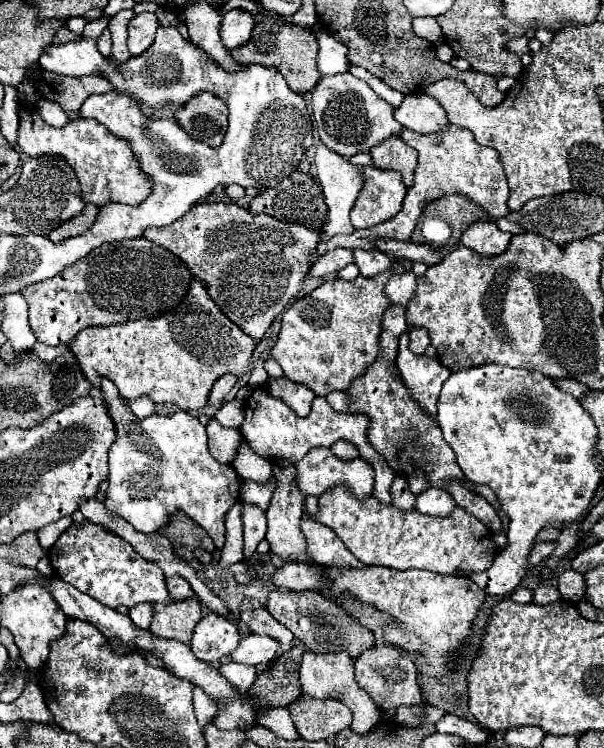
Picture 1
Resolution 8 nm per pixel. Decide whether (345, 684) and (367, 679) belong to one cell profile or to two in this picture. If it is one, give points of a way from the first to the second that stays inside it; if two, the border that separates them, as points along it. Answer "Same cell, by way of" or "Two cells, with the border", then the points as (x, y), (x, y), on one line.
Two cells, with the border (355, 661), (355, 679), (358, 686), (370, 696), (378, 710), (382, 712)

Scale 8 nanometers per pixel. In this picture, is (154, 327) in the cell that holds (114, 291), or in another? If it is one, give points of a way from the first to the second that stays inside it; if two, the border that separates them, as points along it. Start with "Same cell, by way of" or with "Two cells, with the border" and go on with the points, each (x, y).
Two cells, with the border (95, 327), (113, 326), (128, 320), (162, 316), (162, 314), (180, 305), (182, 299)

